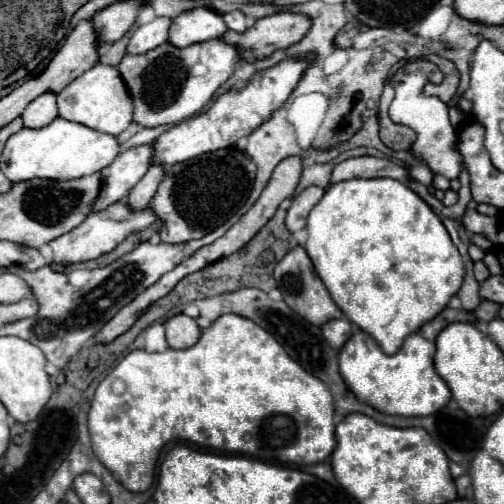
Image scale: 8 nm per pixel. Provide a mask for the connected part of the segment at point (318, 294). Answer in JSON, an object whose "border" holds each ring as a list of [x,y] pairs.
{"border":[[[294,247],[292,251],[286,253],[286,257],[276,263],[274,267],[274,279],[278,283],[280,293],[284,295],[284,301],[290,309],[294,309],[302,319],[306,319],[308,323],[320,327],[332,319],[342,319],[344,313],[336,307],[336,303],[332,301],[328,289],[324,287],[324,283],[320,281],[320,277],[314,271],[314,265],[310,261],[310,257],[306,255],[304,247]]]}

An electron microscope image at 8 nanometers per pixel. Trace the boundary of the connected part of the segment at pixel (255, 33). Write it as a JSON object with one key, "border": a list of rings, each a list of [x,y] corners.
{"border":[[[276,13],[264,19],[258,19],[256,25],[242,35],[226,31],[222,41],[234,45],[242,61],[266,59],[278,49],[288,49],[298,43],[310,29],[310,19],[298,13]]]}

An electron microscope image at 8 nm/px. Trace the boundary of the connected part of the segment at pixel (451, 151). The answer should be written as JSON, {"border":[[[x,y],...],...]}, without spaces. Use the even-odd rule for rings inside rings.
{"border":[[[420,59],[418,61],[410,61],[410,63],[406,63],[404,67],[400,67],[394,73],[390,83],[396,89],[396,97],[390,103],[390,119],[394,123],[408,125],[408,127],[416,129],[418,137],[416,137],[416,143],[412,147],[418,147],[418,157],[422,161],[426,161],[428,167],[436,175],[444,175],[448,179],[456,179],[460,169],[462,169],[462,157],[456,151],[456,131],[450,125],[448,107],[438,97],[424,97],[422,95],[422,87],[426,83],[442,83],[440,69],[430,61],[420,61]],[[414,103],[418,103],[418,105],[414,105]]]}

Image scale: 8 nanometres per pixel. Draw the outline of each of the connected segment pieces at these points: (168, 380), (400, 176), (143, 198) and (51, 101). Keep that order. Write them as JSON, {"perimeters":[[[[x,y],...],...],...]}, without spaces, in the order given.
{"perimeters":[[[[222,315],[218,317],[206,331],[202,331],[200,339],[196,345],[176,351],[176,349],[166,349],[162,353],[146,353],[142,349],[128,353],[114,371],[110,371],[110,375],[98,385],[96,395],[92,399],[92,407],[88,413],[88,429],[90,429],[90,437],[92,437],[92,451],[94,455],[112,471],[118,475],[120,483],[128,489],[128,491],[146,491],[152,481],[154,481],[154,467],[156,467],[159,453],[164,446],[172,440],[179,440],[193,443],[204,448],[214,451],[228,451],[228,453],[239,453],[262,461],[268,461],[270,457],[278,457],[278,461],[282,463],[300,463],[300,465],[312,465],[312,463],[320,463],[326,457],[332,455],[334,447],[336,447],[336,437],[334,437],[334,405],[332,405],[332,395],[328,391],[328,387],[320,381],[314,379],[310,373],[306,373],[294,359],[290,359],[290,355],[286,355],[286,351],[282,349],[282,345],[268,333],[264,331],[260,325],[256,325],[250,319],[242,319],[240,315]]],[[[354,157],[354,159],[338,163],[332,171],[332,183],[348,181],[354,177],[362,177],[362,179],[390,177],[390,179],[398,179],[398,181],[414,179],[412,173],[408,171],[408,167],[396,165],[388,159],[378,159],[378,157]]],[[[154,165],[146,171],[146,175],[136,183],[136,187],[126,197],[126,203],[128,203],[130,209],[142,211],[142,209],[148,207],[148,203],[154,197],[154,191],[156,191],[158,183],[162,181],[162,171],[164,171],[162,167],[154,167]]],[[[44,93],[36,97],[22,113],[24,127],[28,129],[42,129],[48,123],[52,123],[58,117],[56,109],[56,95],[54,93]]]]}

